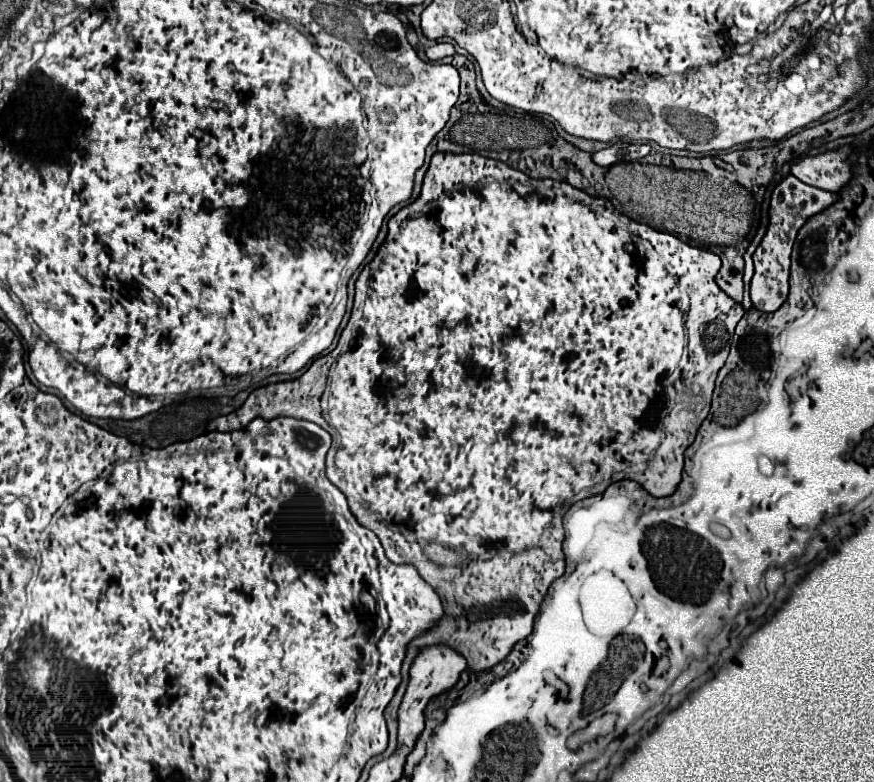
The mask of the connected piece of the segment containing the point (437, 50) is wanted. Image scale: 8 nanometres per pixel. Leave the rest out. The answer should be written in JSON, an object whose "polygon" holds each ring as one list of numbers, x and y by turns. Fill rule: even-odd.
{"polygon":[[437,43,437,45,429,47,425,53,427,53,427,57,431,61,439,61,439,59,443,59,447,55,455,55,455,47,451,43]]}

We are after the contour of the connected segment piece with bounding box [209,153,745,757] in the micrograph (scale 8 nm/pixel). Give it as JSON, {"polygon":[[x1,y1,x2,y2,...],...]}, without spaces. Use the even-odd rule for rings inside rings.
{"polygon":[[435,153,431,157,431,165,425,175,419,199,413,201,403,211,399,211,395,219,409,219,409,221,401,221,401,229,397,229,397,233,387,233,387,239,379,247,375,259,367,263,359,275,355,283,351,319,341,333,341,343,337,347,339,355,333,361,333,365,331,357,319,357,299,379,261,387,253,391,237,411,217,417,217,421,209,423,209,431,235,431,247,427,249,421,253,421,259,415,263,419,289,415,325,427,333,437,333,445,327,451,325,460,327,479,345,493,345,497,349,499,349,509,357,517,357,521,379,537,387,557,397,565,403,563,413,565,419,571,419,575,441,597,445,607,445,617,435,629,421,635,421,639,411,641,411,653,407,655,401,671,403,681,385,709,389,747,385,749,385,753,381,753,381,757,389,757,395,751,397,709,401,705,401,699,409,683,409,667,413,663,413,657,419,653,419,649,425,649,429,645,449,645,467,659,467,667,471,669,471,673,479,673,501,663,509,655,513,645,531,633,533,621,539,613,541,601,548,588,555,579,565,573,566,563,562,549,565,531,561,519,575,501,591,497,593,495,591,489,595,485,603,481,607,485,615,479,633,479,651,497,669,497,677,491,683,471,683,453,693,443,697,429,701,427,703,419,709,413,715,377,719,369,725,365,729,355,729,341,725,341,725,333,721,333,719,327,725,327,727,333,733,331,737,321,745,313,739,303,735,303,727,293,723,293,715,285,713,279,717,269,721,267,721,259,711,249,691,247,671,233,655,231,649,225,631,221,621,213,617,213,609,199,591,197,585,191,575,189,563,181,531,179,529,175,501,161,485,159,475,153,463,153,463,155],[711,329,719,329,719,339,715,339,713,335,713,339,703,341,703,337,711,337,709,335],[325,385,329,385,329,423,323,417,323,409,319,405],[421,463,433,471,425,471],[627,469,631,469,631,475,615,475],[375,513,389,527,385,527,375,517]]}

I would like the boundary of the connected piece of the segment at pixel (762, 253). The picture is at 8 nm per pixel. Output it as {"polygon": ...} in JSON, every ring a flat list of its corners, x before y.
{"polygon":[[793,175,781,179,775,185,771,193,771,203,769,203,767,233,763,235,759,247,753,253,755,273,751,279,751,303,753,307,757,307,757,311,773,313,785,303,787,291,789,291,789,255,791,255,791,247,797,237,797,231,809,217,821,213,821,209,827,209,835,201,837,201,835,193,809,187,799,179,795,179]]}

